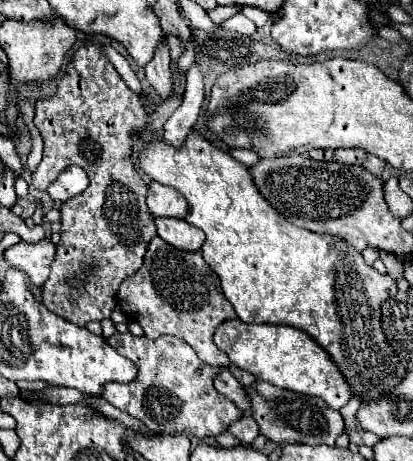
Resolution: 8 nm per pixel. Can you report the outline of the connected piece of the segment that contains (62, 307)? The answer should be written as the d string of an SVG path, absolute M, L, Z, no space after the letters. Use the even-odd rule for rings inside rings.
M97 44L81 46L73 54L71 62L67 64L65 76L57 84L57 94L49 100L43 100L35 110L33 122L45 146L43 160L33 172L33 186L47 188L55 180L55 176L59 176L71 164L81 166L89 176L87 190L61 204L61 242L57 244L57 252L51 262L51 274L43 284L43 306L53 314L73 322L75 326L85 326L91 320L103 320L111 316L111 310L117 306L117 284L121 284L125 276L131 276L133 272L137 272L137 268L141 268L145 246L149 246L149 240L157 236L155 218L149 214L149 208L145 204L147 184L131 162L133 134L143 126L143 112L147 110L139 96L127 88L127 84L121 80L121 76ZM91 262L95 270L89 274L89 280L83 286L73 288L67 278L83 272L85 264Z

